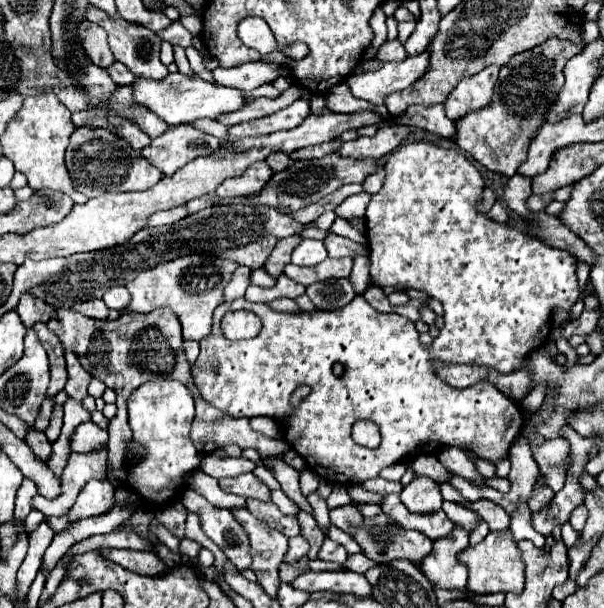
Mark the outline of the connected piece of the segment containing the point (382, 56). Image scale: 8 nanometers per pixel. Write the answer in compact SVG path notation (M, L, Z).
M398 39L386 41L378 49L378 55L376 55L376 59L380 59L380 61L402 61L404 57L406 57L406 49L404 49L402 43L398 43Z

